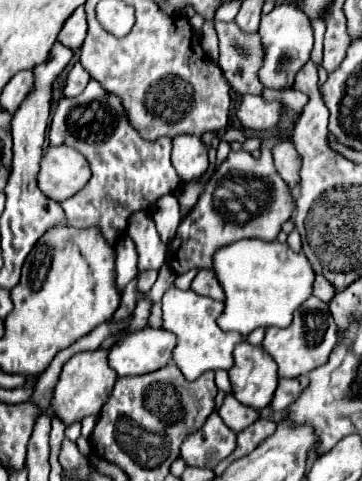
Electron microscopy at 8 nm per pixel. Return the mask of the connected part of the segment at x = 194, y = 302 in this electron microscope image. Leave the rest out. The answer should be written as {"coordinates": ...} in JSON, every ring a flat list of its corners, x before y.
{"coordinates":[[169,288,163,296,163,328,177,336,173,350,173,362,179,366,187,380,199,378,207,370,229,370,233,366,233,350,245,338,235,332,223,332,217,326,217,318,223,312,223,302,203,298,193,290]]}

